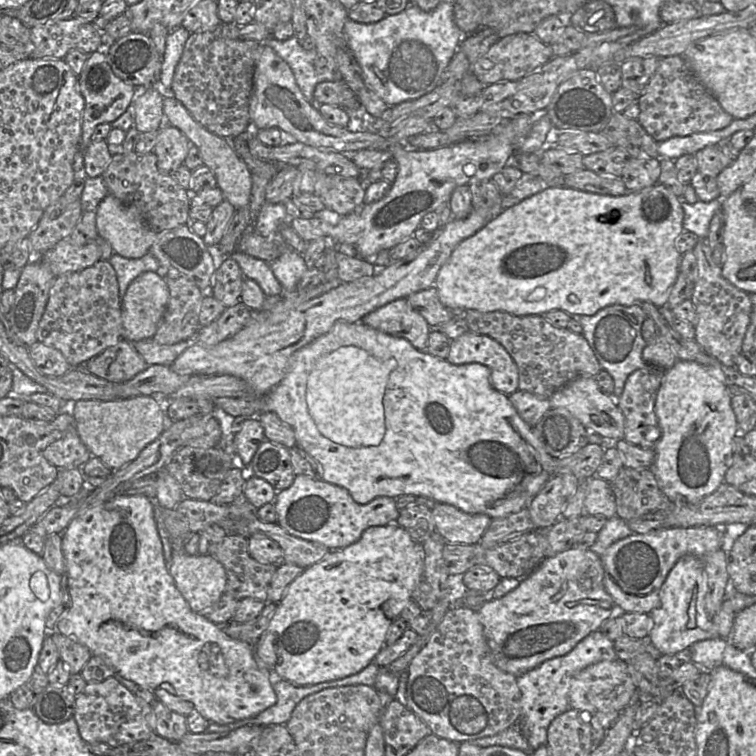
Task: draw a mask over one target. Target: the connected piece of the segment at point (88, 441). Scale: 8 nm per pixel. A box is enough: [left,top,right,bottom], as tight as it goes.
[70,396,167,471]

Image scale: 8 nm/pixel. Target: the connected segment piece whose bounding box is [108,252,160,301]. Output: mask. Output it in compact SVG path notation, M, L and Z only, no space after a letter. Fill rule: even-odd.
M113 253L108 260L116 271L119 297L122 301L130 283L146 271L158 272L160 263L152 253L147 253L141 258L124 258Z

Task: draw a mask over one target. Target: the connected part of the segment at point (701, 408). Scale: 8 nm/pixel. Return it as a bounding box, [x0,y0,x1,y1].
[650,360,738,504]

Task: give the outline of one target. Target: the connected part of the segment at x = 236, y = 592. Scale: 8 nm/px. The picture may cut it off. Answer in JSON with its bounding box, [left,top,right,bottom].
[208,534,278,603]

